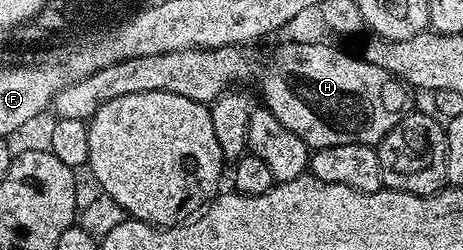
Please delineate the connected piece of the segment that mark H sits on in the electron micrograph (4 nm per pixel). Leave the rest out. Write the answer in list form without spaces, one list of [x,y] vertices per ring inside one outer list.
[[[284,44],[272,57],[268,60],[268,65],[264,65],[262,61],[255,60],[252,56],[247,56],[243,47],[234,48],[191,48],[190,50],[176,50],[170,54],[150,54],[150,58],[126,58],[126,62],[118,62],[114,66],[106,66],[106,70],[98,70],[98,74],[90,74],[90,78],[82,78],[82,82],[74,82],[70,86],[66,86],[63,90],[52,99],[51,111],[59,118],[78,118],[79,120],[89,121],[92,119],[101,104],[110,102],[114,98],[122,98],[126,94],[146,94],[147,92],[165,92],[166,94],[182,94],[182,98],[190,98],[199,104],[211,105],[213,100],[217,100],[222,93],[229,91],[233,87],[235,80],[257,80],[260,83],[260,92],[264,95],[262,100],[263,107],[270,110],[270,114],[274,114],[274,118],[278,118],[278,122],[282,122],[282,126],[286,126],[286,130],[294,130],[294,134],[298,134],[298,138],[302,138],[302,142],[308,144],[309,149],[315,150],[325,148],[326,146],[338,146],[339,144],[370,144],[377,145],[380,140],[389,132],[394,130],[394,126],[409,111],[408,92],[409,85],[397,76],[386,74],[386,70],[381,70],[378,66],[370,66],[370,62],[366,62],[359,55],[351,56],[348,52],[339,52],[336,48],[331,48],[328,44]]]

